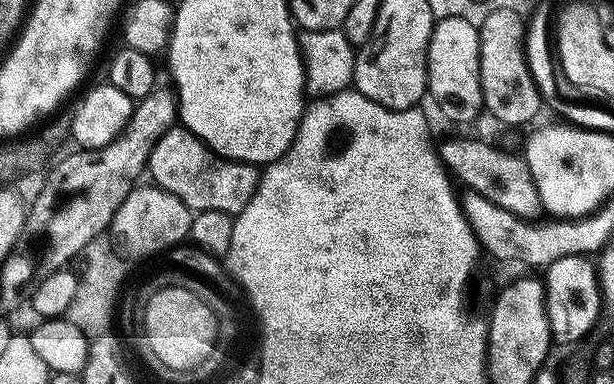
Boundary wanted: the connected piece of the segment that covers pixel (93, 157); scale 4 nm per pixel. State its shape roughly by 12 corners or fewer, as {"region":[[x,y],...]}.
{"region":[[156,89],[96,151],[75,149],[30,200],[47,235],[36,276],[66,268],[110,228],[176,123]]}

